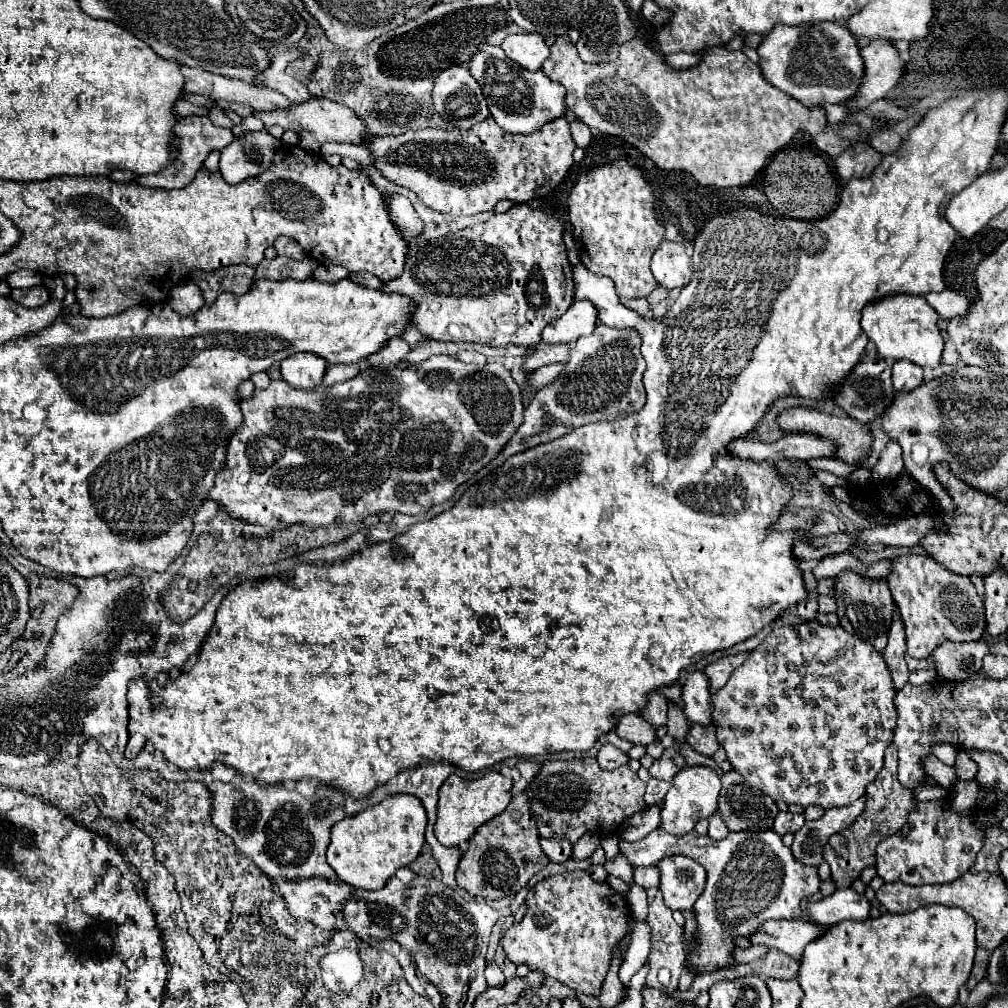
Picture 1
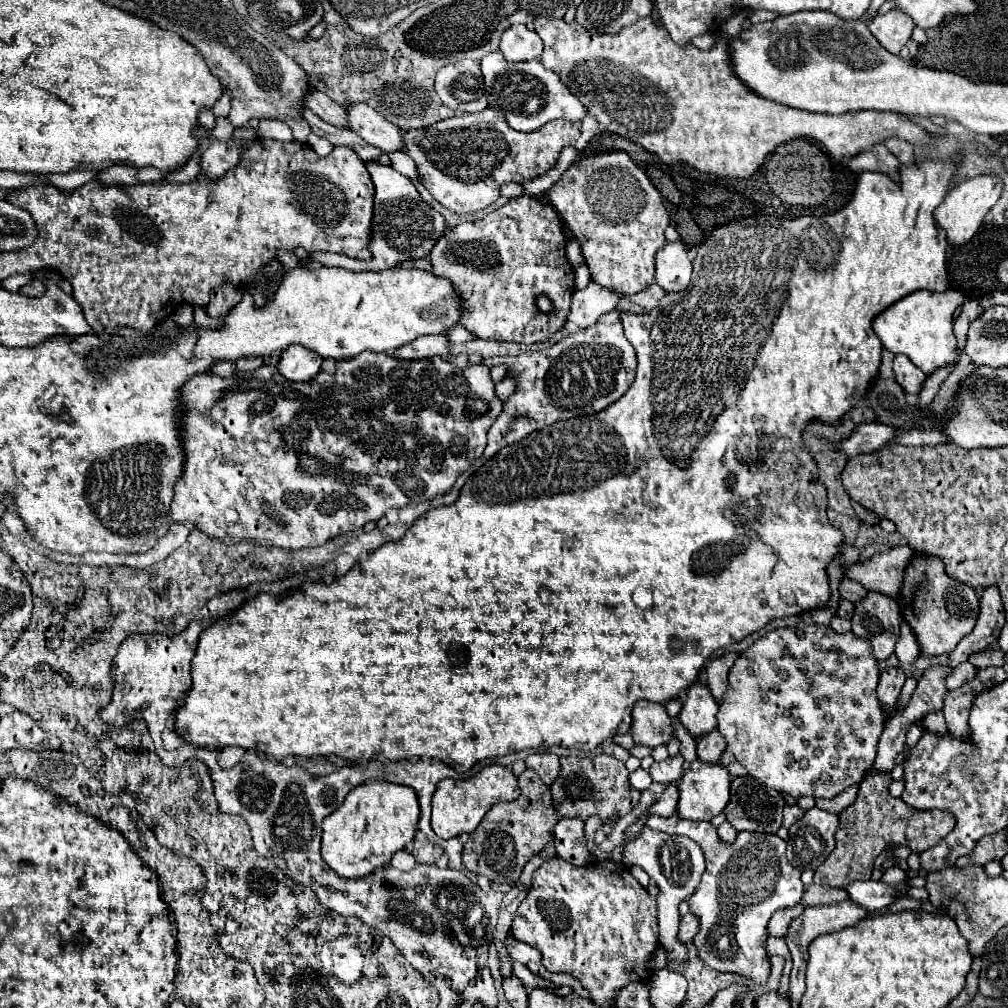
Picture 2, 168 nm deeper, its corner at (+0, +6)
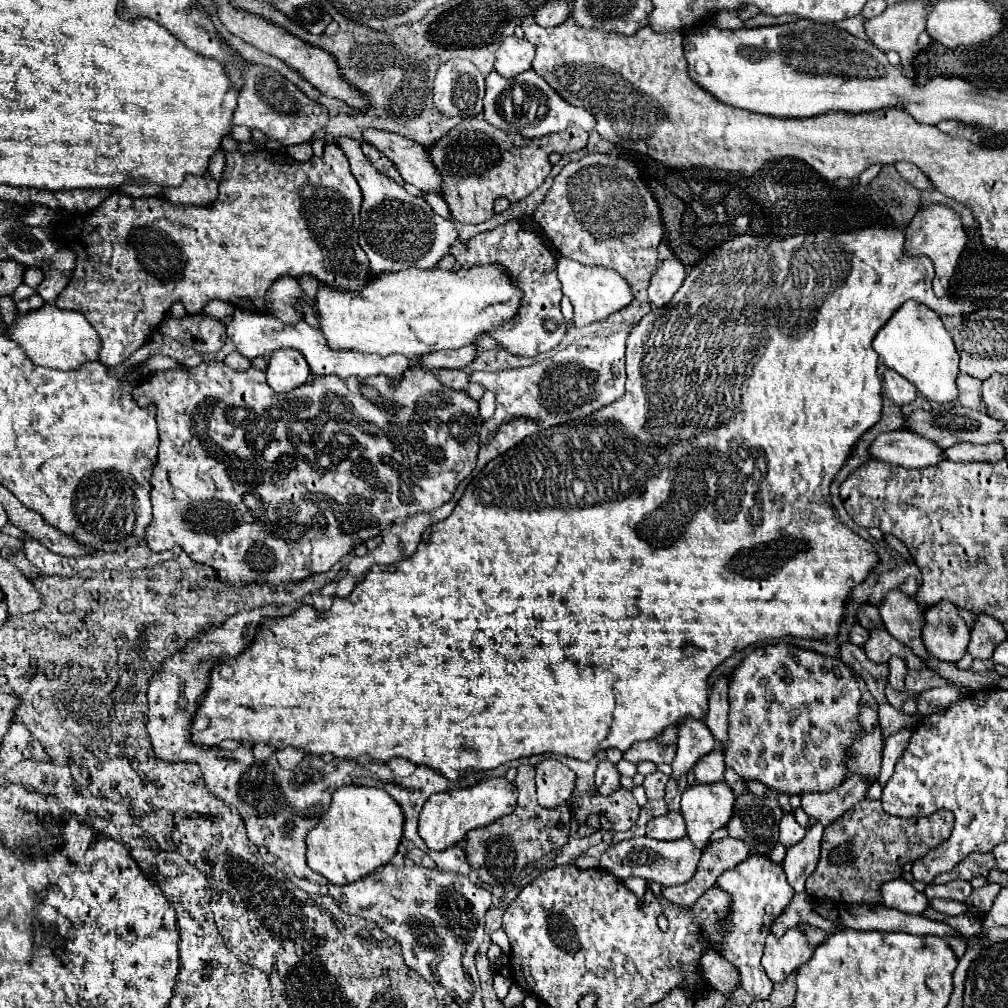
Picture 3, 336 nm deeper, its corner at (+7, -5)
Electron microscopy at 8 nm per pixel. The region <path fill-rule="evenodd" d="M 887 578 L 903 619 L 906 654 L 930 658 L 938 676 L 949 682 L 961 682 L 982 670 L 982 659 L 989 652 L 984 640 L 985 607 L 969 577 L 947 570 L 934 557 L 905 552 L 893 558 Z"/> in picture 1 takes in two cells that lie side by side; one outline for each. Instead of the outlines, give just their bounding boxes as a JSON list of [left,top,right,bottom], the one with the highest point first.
[[887,552,986,659],[930,639,988,682]]

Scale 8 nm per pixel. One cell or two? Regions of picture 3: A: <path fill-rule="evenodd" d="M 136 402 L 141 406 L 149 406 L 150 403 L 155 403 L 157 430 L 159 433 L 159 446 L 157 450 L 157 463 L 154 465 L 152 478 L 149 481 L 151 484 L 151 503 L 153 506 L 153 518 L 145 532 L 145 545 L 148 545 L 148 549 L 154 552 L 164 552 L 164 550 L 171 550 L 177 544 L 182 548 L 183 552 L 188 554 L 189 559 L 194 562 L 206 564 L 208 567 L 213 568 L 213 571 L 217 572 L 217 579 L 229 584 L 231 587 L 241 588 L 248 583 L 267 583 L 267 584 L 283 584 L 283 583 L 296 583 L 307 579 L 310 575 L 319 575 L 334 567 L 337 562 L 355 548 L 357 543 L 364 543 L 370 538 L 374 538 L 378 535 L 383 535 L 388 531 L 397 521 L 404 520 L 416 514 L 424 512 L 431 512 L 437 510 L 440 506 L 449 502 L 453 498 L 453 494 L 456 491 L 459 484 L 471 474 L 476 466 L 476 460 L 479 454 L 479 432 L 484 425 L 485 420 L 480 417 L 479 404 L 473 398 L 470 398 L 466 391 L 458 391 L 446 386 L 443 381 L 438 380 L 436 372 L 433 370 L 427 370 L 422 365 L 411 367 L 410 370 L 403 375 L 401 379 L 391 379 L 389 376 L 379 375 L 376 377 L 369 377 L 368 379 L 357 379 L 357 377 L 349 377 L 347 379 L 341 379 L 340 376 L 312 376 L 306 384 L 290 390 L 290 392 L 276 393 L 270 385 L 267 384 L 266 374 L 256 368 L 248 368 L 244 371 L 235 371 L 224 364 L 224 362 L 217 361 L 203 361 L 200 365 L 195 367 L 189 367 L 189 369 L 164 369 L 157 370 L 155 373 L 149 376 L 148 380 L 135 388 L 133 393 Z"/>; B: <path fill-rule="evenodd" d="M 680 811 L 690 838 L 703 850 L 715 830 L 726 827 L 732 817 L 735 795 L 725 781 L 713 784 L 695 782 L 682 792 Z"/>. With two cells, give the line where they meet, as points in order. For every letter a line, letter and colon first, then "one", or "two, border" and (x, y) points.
A: one
B: one

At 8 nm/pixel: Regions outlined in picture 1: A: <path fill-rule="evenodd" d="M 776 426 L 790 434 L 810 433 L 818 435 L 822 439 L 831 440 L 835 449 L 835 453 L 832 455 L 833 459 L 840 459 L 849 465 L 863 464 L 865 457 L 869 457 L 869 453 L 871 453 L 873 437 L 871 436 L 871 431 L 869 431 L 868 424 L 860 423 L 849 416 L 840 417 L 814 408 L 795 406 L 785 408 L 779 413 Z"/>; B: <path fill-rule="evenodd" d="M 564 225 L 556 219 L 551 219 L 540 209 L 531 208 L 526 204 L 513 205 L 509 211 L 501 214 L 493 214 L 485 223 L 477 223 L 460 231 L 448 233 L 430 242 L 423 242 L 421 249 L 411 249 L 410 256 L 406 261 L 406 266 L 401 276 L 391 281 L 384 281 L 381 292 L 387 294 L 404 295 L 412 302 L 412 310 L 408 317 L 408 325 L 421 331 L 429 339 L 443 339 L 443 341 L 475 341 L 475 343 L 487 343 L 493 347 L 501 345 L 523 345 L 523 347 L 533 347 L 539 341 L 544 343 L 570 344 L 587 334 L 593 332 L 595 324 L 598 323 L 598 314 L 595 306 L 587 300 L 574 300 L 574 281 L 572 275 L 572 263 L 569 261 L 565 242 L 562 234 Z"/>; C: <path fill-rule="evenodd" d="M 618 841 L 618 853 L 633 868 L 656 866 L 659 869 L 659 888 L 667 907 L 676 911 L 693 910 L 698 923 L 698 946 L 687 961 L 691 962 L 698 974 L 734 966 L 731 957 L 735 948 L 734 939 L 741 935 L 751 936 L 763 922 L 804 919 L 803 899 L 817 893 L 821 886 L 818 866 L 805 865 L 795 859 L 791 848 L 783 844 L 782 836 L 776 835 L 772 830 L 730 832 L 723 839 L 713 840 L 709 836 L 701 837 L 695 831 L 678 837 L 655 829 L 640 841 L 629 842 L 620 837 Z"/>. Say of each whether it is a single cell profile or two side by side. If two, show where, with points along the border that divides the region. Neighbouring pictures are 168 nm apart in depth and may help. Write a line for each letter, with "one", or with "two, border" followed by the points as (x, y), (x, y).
A: one
B: two, border (573, 299), (566, 309), (541, 332), (542, 339)
C: two, border (655, 865), (665, 857), (683, 854), (702, 866), (706, 881), (693, 909)

